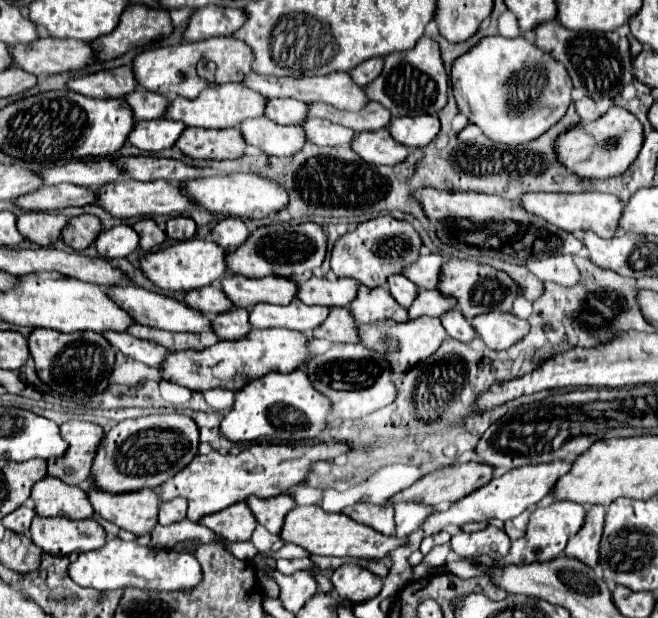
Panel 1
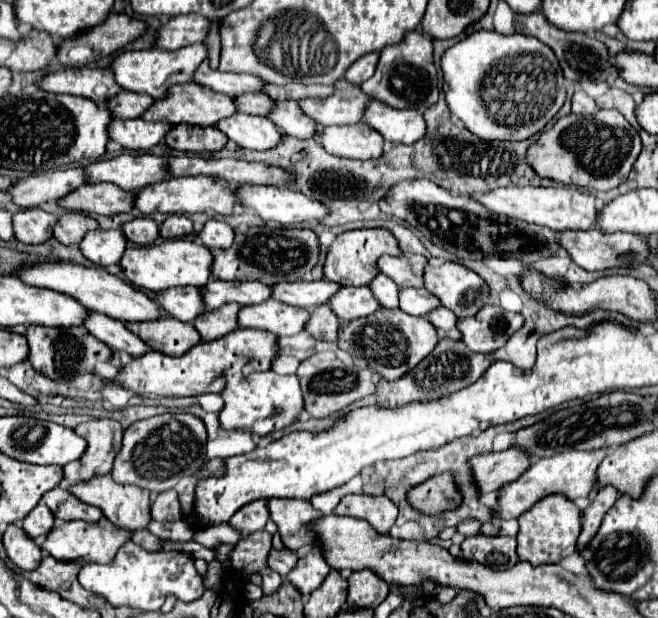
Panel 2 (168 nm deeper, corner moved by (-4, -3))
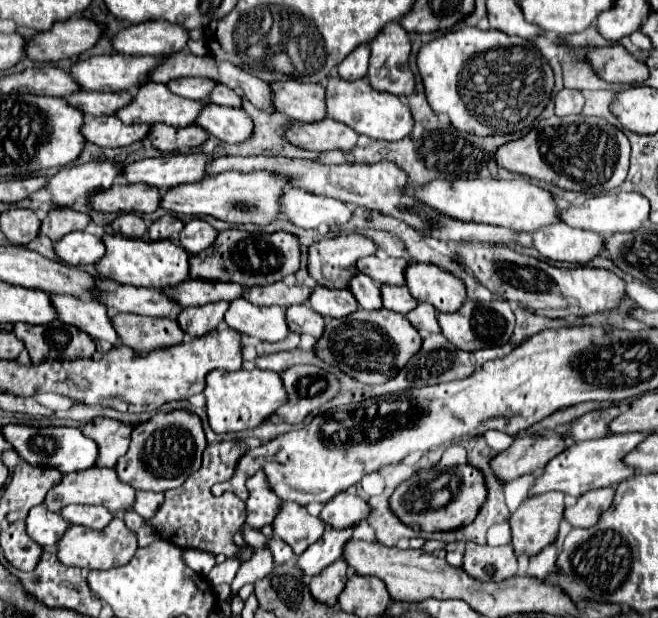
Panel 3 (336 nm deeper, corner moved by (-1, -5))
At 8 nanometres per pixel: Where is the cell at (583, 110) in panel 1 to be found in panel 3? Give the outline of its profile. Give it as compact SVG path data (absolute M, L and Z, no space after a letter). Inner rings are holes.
M562 89L556 93L556 101L554 101L554 113L558 117L564 115L578 115L582 113L584 107L584 97L580 91L574 89Z

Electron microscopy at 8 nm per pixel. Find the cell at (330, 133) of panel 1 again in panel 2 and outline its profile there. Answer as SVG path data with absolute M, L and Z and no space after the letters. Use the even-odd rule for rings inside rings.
M277 101L279 107L275 107L275 115L269 115L277 127L281 127L287 135L297 139L315 139L319 131L323 129L315 119L307 117L297 101Z

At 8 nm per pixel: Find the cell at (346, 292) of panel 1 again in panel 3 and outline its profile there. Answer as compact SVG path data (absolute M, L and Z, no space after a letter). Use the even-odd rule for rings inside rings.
M282 281L272 283L272 285L254 285L244 291L244 299L254 303L254 305L280 305L280 307L290 307L296 303L306 303L308 301L308 287L300 285L284 285Z

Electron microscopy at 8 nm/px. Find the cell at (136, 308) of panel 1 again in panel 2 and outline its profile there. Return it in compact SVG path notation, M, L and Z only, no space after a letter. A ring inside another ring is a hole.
M47 263L47 265L31 265L25 267L21 271L15 273L15 277L23 279L25 283L31 283L35 287L49 287L55 291L61 291L65 295L75 297L81 305L85 305L91 311L99 311L107 317L113 317L117 321L157 321L163 315L159 303L151 297L147 297L145 293L141 293L139 289L135 289L133 285L125 283L123 279L103 271L103 269L95 269L95 267L83 267L83 265L75 265L75 263Z

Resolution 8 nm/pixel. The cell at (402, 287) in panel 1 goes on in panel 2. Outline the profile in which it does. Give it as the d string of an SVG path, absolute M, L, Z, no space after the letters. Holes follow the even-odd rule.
M377 275L371 281L371 291L375 291L375 299L379 299L381 307L387 309L397 309L399 307L399 287L387 277L387 275Z

